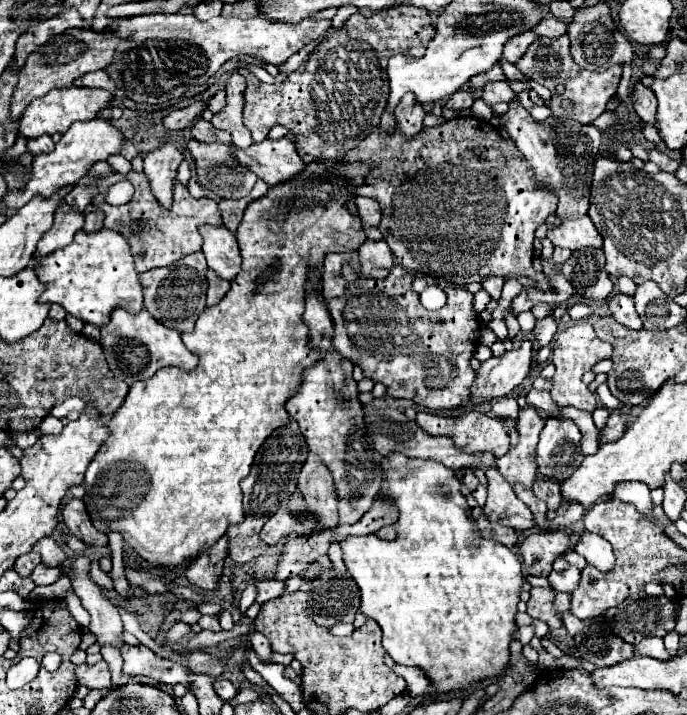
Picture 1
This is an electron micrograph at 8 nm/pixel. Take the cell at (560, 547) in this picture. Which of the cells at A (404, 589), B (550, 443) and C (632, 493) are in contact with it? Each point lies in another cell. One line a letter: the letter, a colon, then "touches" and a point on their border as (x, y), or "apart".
A: touches (521, 562)
B: apart
C: apart

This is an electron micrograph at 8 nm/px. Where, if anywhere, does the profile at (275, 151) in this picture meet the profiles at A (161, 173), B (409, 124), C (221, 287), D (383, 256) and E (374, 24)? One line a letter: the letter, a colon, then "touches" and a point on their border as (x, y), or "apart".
A: apart
B: apart
C: apart
D: apart
E: touches (298, 153)

